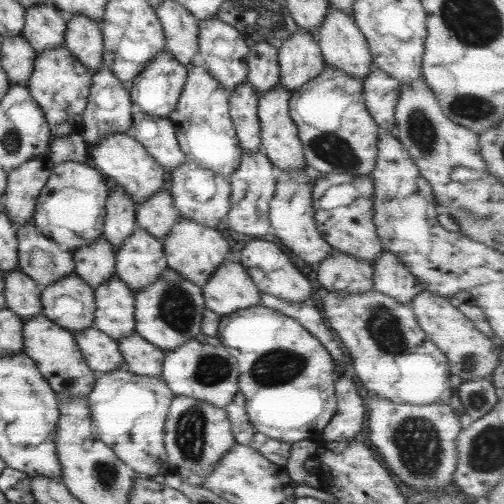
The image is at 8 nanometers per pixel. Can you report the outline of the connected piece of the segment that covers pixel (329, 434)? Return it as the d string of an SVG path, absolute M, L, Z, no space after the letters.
M346 370L337 376L334 386L337 398L336 414L323 428L322 438L329 443L352 441L364 424L364 399L358 393L354 380L346 376Z

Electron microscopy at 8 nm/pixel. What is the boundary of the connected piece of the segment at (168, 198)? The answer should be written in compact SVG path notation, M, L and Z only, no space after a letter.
M163 188L136 205L136 212L137 226L160 241L176 226L181 216L174 206L172 195Z

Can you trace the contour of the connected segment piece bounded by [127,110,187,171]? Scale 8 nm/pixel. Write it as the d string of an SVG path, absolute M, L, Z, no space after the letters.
M134 110L132 118L127 135L140 142L164 170L172 171L187 161L175 135L174 123L170 119L144 114L139 110Z

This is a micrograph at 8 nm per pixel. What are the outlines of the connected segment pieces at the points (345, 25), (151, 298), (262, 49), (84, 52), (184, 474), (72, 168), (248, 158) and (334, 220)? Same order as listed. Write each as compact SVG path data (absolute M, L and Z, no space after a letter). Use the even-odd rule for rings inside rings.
M329 5L328 14L326 14L324 22L321 22L320 28L316 32L316 41L321 48L325 64L334 66L338 70L343 70L352 78L363 81L372 67L375 66L367 38L362 34L354 19L335 8L335 6Z
M167 268L152 284L134 290L135 332L162 351L174 350L201 332L205 300L202 287L196 286L175 270Z
M256 42L249 47L247 54L247 82L258 95L268 92L279 84L279 49L269 42Z
M83 14L66 18L65 47L94 73L103 66L103 34L99 23Z
M175 396L171 400L164 432L164 446L171 470L180 475L182 482L192 486L203 486L209 472L236 444L226 409L188 396Z
M60 162L54 165L36 201L32 223L48 238L55 240L66 251L91 245L103 238L106 199L111 182L90 162ZM64 192L64 196L56 196Z
M244 152L241 155L240 166L228 177L231 184L231 201L228 211L228 228L238 234L246 234L260 239L272 231L269 221L269 206L276 192L277 175L281 173L272 161L262 153Z
M370 175L366 176L350 176L350 177L362 177L362 204L348 204L348 206L338 206L333 209L322 209L318 205L320 198L326 190L316 190L313 188L312 196L313 196L313 206L316 208L314 213L315 225L319 230L320 236L328 242L328 244L338 249L340 252L344 252L346 254L351 254L356 258L361 258L362 260L367 260L368 262L372 262L374 265L375 261L379 257L379 254L383 250L381 238L377 235L375 229L375 223L373 222L373 194L374 194L374 185Z

